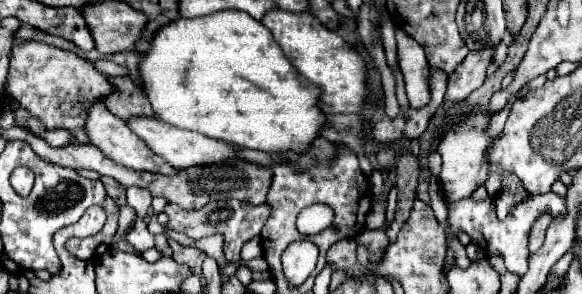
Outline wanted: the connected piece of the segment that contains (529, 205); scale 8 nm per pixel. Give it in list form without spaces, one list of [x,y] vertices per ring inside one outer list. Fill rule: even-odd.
[[[548,192],[542,196],[532,196],[532,198],[524,200],[522,204],[518,204],[504,222],[496,218],[494,198],[488,198],[482,202],[474,202],[472,198],[464,198],[464,200],[448,204],[448,224],[450,224],[452,234],[458,234],[460,230],[466,232],[478,244],[478,248],[482,248],[484,252],[500,250],[506,258],[506,268],[512,274],[522,278],[526,274],[526,268],[528,268],[528,234],[530,234],[532,224],[536,222],[536,218],[544,210],[552,210],[554,218],[560,216],[562,212],[566,212],[566,198],[560,198],[554,192]]]

